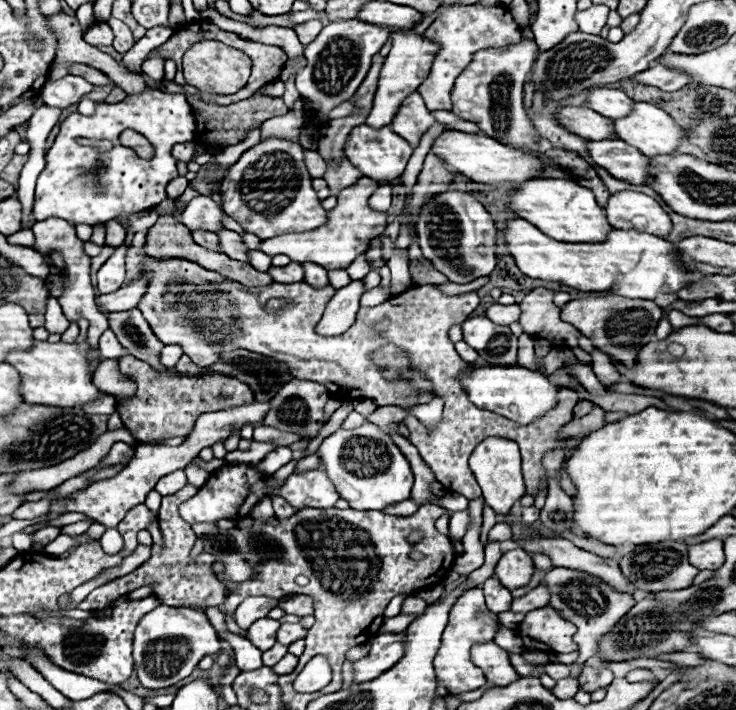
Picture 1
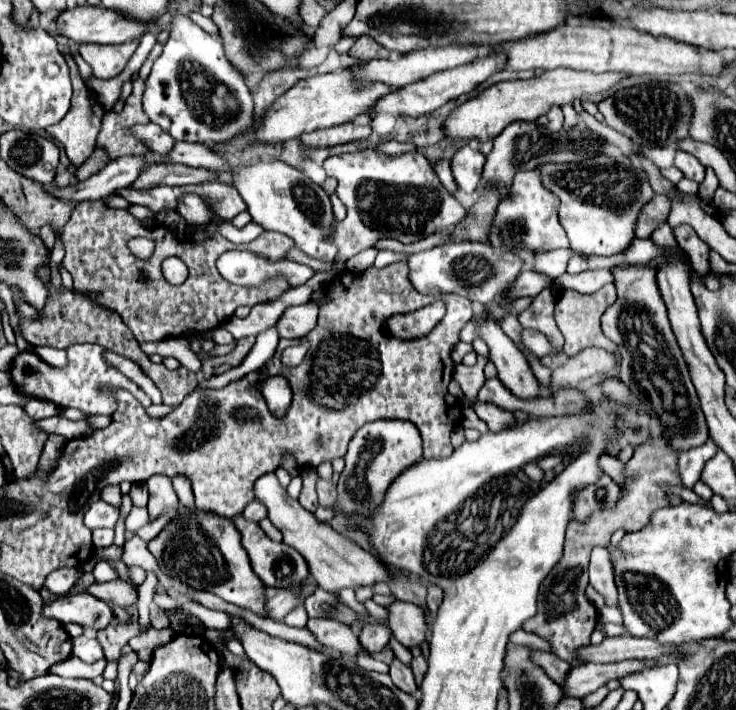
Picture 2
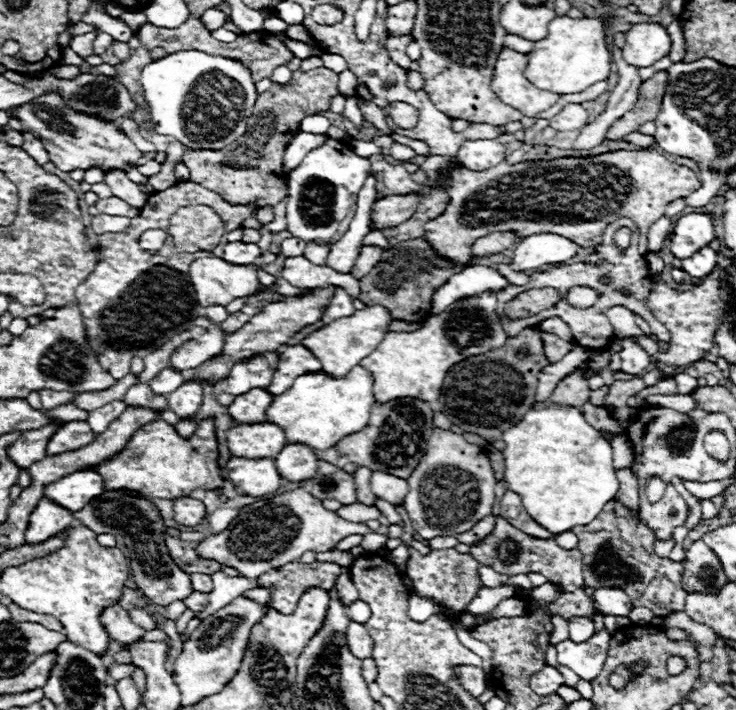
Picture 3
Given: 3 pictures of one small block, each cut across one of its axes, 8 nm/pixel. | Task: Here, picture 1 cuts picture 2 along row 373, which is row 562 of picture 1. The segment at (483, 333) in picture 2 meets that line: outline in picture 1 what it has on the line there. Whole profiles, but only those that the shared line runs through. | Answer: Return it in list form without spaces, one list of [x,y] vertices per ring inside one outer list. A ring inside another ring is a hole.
[[[514,548],[514,550],[508,550],[502,554],[494,574],[508,590],[516,590],[530,582],[532,572],[534,572],[532,558],[528,554],[524,554],[524,550]]]

